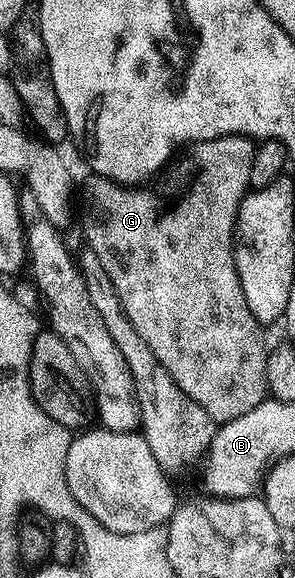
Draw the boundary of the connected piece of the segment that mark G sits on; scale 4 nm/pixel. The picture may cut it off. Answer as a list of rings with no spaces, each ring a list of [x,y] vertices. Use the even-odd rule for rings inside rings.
[[[224,135],[218,139],[208,139],[205,143],[196,144],[193,155],[193,160],[189,163],[189,171],[181,171],[177,175],[177,180],[174,181],[173,187],[177,191],[181,191],[172,199],[169,195],[160,195],[157,191],[148,191],[148,186],[145,185],[126,185],[123,183],[116,183],[115,181],[103,177],[102,175],[90,174],[89,180],[85,184],[80,184],[79,193],[81,189],[81,227],[85,230],[85,244],[88,250],[95,253],[95,257],[99,257],[99,265],[103,265],[103,270],[106,271],[107,277],[111,277],[111,285],[115,285],[115,293],[119,293],[119,301],[123,305],[123,313],[127,313],[127,321],[131,321],[131,325],[135,325],[135,333],[139,333],[139,337],[143,337],[143,341],[147,341],[151,353],[155,353],[155,357],[159,357],[159,365],[163,365],[163,369],[167,369],[171,373],[171,377],[175,381],[175,385],[179,385],[179,389],[183,389],[183,393],[187,393],[187,397],[191,397],[191,401],[195,401],[195,405],[199,405],[209,416],[213,418],[214,424],[220,425],[227,421],[235,421],[235,417],[243,417],[243,413],[251,413],[251,409],[255,409],[255,405],[262,403],[267,397],[267,357],[269,356],[267,350],[267,342],[261,336],[263,331],[262,324],[257,322],[255,313],[251,313],[251,309],[247,309],[247,297],[243,297],[243,285],[239,285],[239,273],[235,269],[235,257],[233,256],[233,244],[235,242],[235,224],[237,221],[237,210],[243,201],[243,197],[250,190],[249,182],[251,181],[251,161],[255,157],[258,144],[250,139],[248,135]]]

